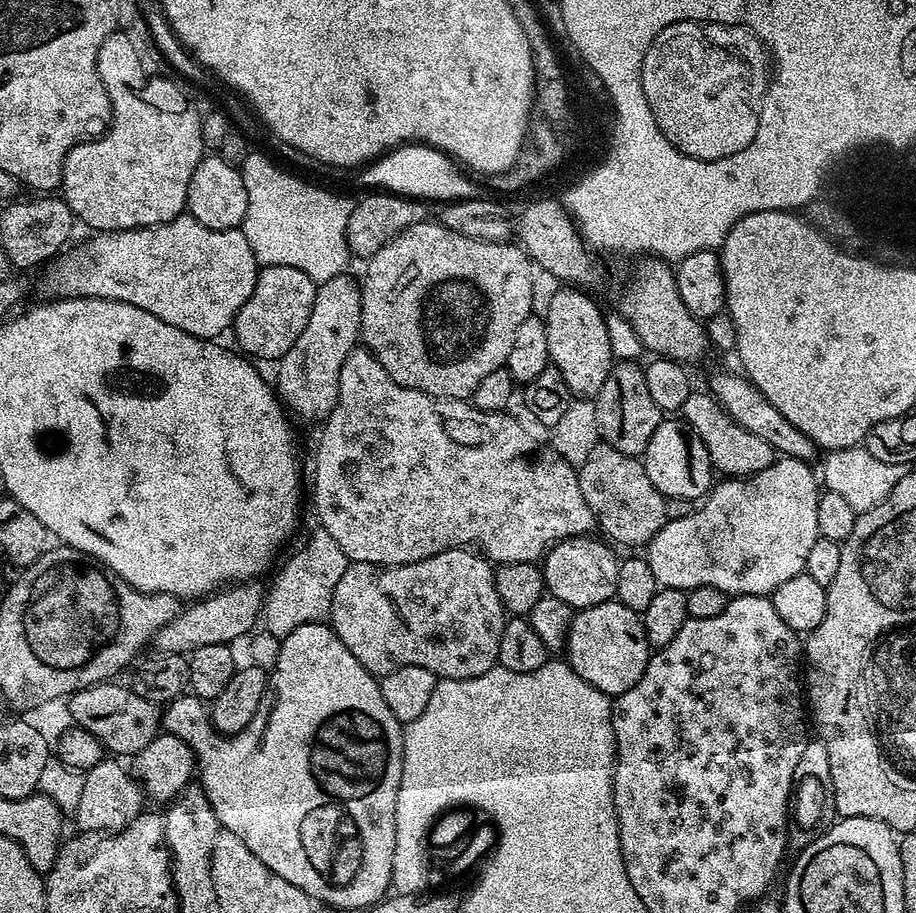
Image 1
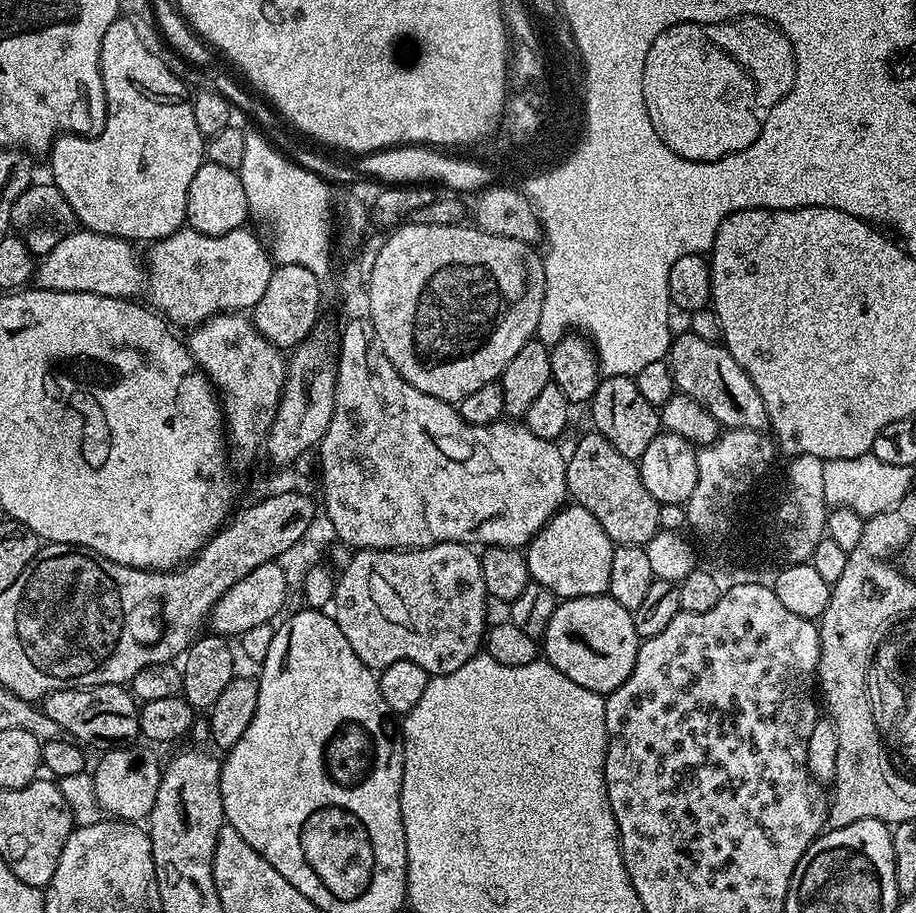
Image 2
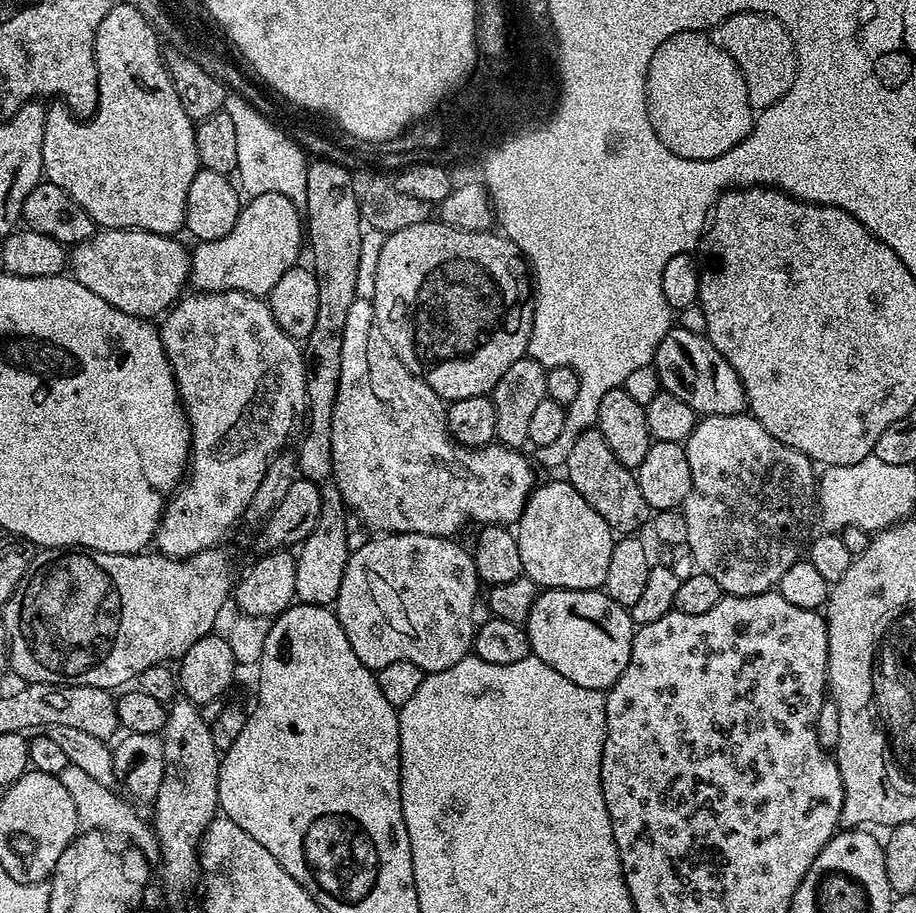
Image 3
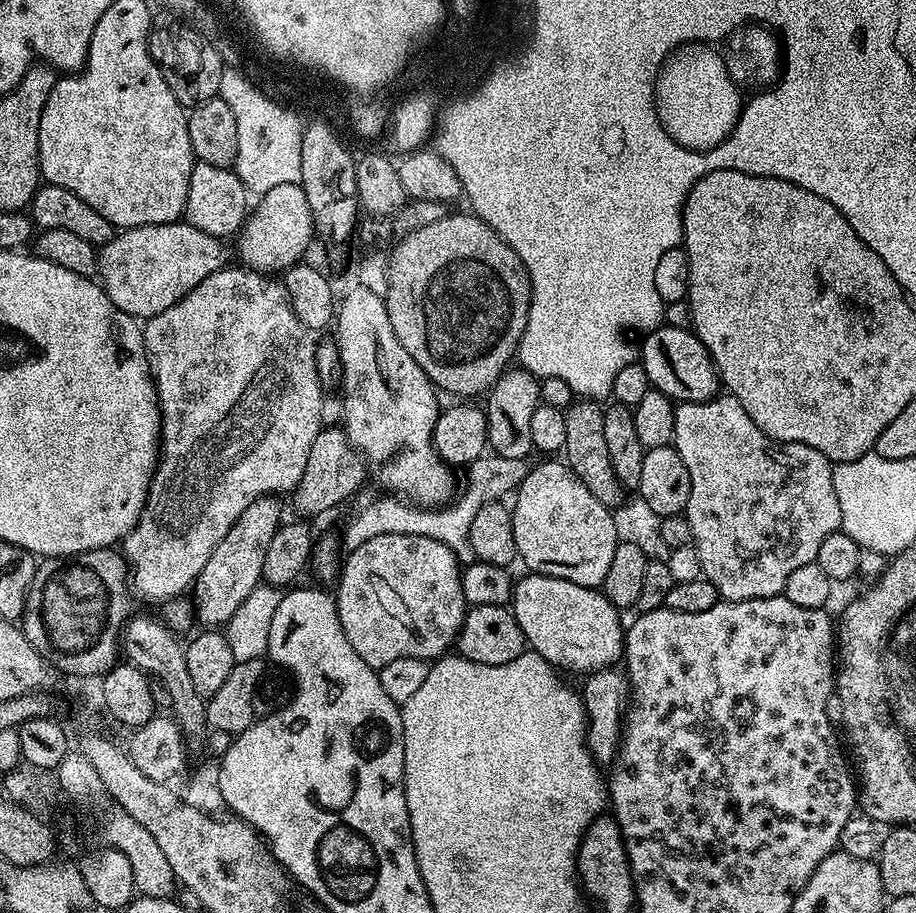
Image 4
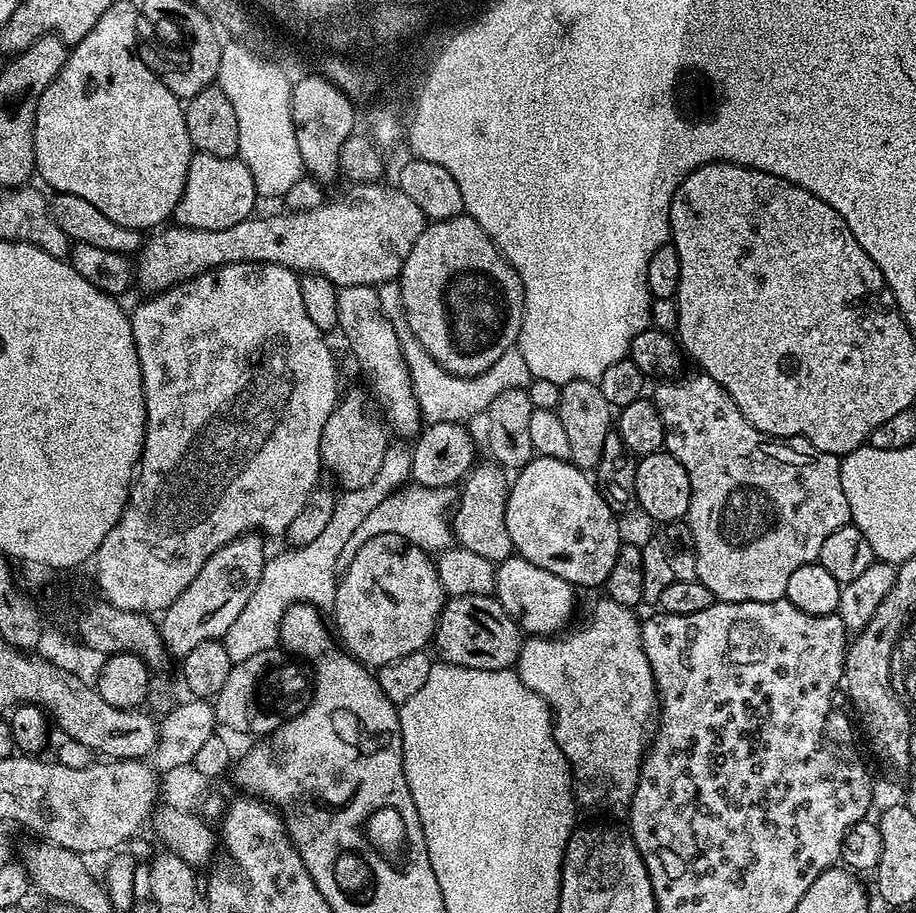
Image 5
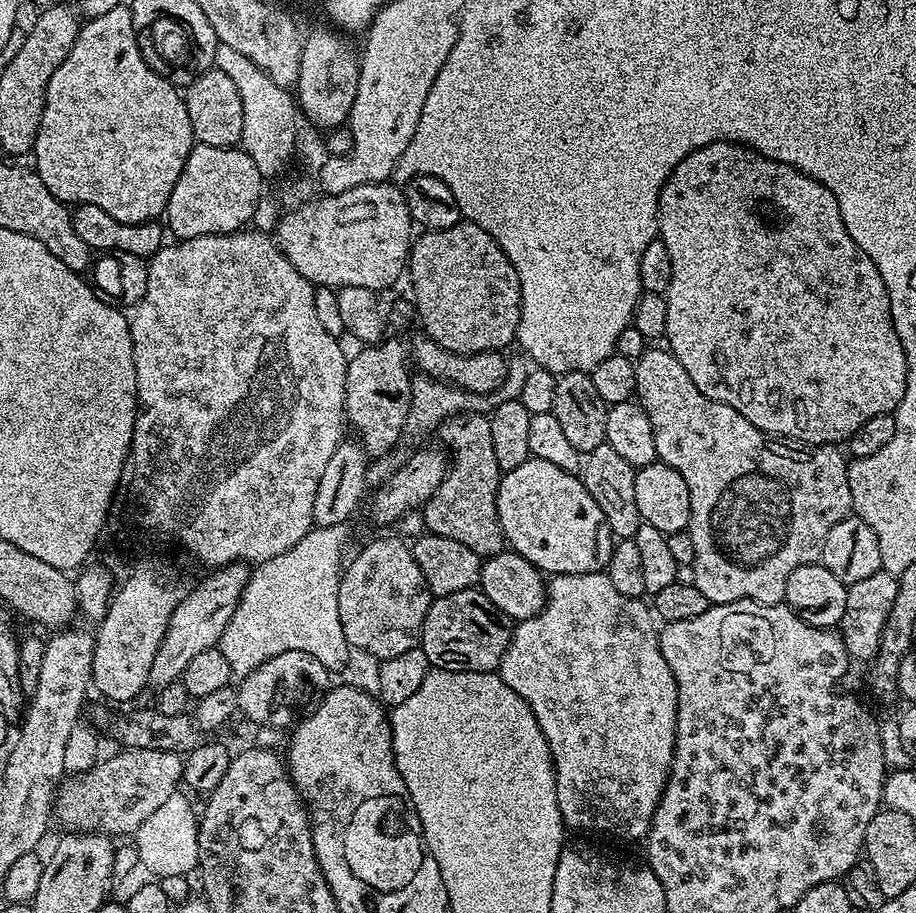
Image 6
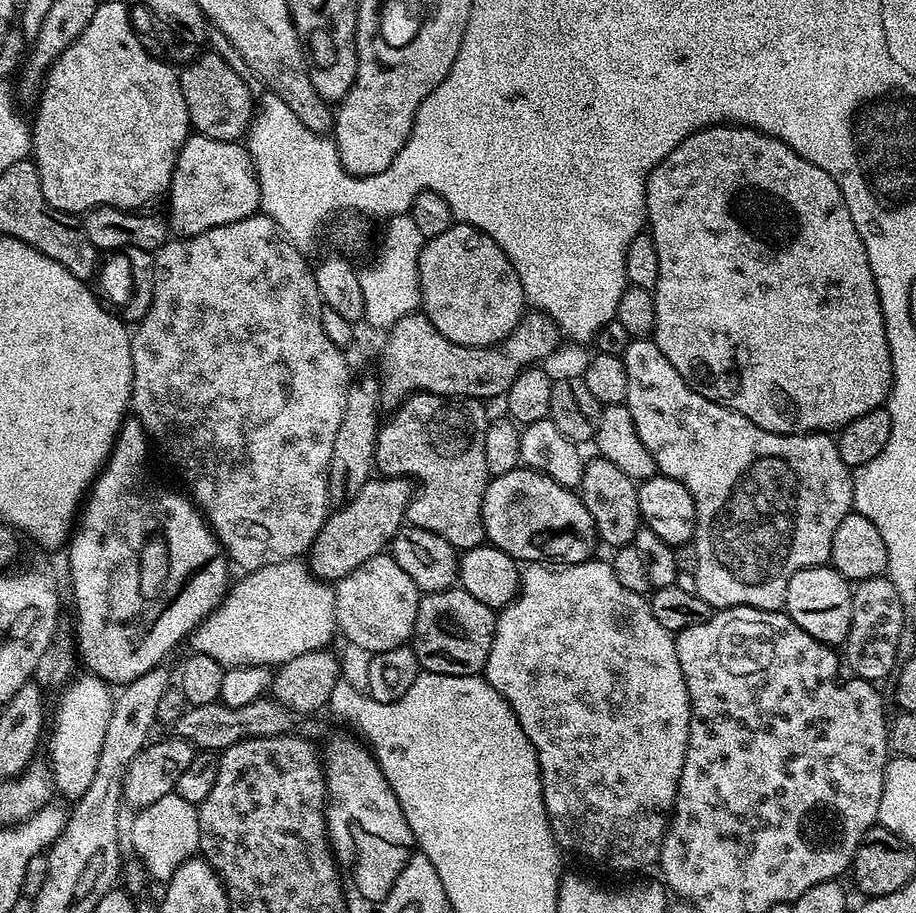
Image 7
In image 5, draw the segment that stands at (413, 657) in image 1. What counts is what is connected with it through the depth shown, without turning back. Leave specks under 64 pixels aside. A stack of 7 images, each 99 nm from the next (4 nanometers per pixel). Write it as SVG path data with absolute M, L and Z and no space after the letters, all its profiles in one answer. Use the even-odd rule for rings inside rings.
M378 534L378 538L370 538L370 542L354 554L350 566L339 577L336 601L331 607L331 611L336 612L334 632L339 643L361 664L378 669L386 662L394 662L394 658L425 651L433 643L436 623L445 603L446 593L438 578L435 559L406 538L398 538L398 534Z

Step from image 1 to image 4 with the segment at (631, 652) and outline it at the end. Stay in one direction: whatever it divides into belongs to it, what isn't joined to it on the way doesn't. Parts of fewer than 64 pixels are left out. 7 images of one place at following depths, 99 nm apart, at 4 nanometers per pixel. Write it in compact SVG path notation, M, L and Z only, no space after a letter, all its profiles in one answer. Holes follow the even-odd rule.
M524 574L521 580L515 581L510 611L522 630L527 647L557 669L565 668L568 672L591 674L602 672L613 667L612 664L624 655L625 625L620 625L621 613L604 597L603 591L586 586L574 586L562 578Z

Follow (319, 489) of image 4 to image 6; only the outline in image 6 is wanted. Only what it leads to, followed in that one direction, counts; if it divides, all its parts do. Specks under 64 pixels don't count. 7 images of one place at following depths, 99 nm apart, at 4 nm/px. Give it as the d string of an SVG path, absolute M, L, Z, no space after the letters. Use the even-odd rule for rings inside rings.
M388 340L361 347L361 352L349 359L346 370L346 402L344 415L347 423L352 424L364 435L362 447L369 457L384 456L405 435L404 427L410 410L413 377L408 376L408 356L400 340Z

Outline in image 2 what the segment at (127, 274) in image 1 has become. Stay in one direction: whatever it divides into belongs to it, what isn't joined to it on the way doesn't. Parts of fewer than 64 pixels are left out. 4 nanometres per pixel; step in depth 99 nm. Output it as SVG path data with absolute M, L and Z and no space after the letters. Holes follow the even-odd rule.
M245 226L238 230L230 230L230 234L222 234L221 236L207 236L201 232L196 232L190 227L179 228L174 234L170 234L166 238L155 241L151 245L152 248L146 252L146 296L149 296L151 307L155 309L159 315L163 316L165 320L171 322L173 325L181 324L184 330L191 330L197 324L205 324L212 316L223 316L226 312L234 312L237 314L247 313L256 303L258 298L262 298L263 292L266 290L266 285L270 282L270 274L274 267L274 261L270 255L269 249L255 236L250 230L251 227Z

